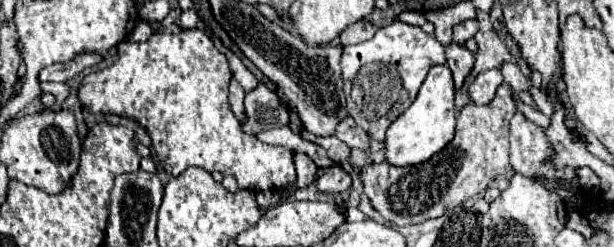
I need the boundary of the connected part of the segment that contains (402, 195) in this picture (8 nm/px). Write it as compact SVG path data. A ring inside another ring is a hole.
M499 86L495 98L489 104L481 106L481 104L469 102L467 106L463 106L459 110L455 138L441 152L437 152L431 160L421 162L417 166L405 166L405 168L393 166L389 162L371 164L371 166L361 168L363 190L371 198L373 208L379 210L381 216L389 224L401 228L407 224L417 224L417 222L423 222L429 218L437 218L445 210L457 208L465 200L481 194L491 180L495 180L497 176L503 176L511 170L511 164L509 164L509 120L513 118L515 112L517 110L515 110L515 102L511 100L511 86Z

